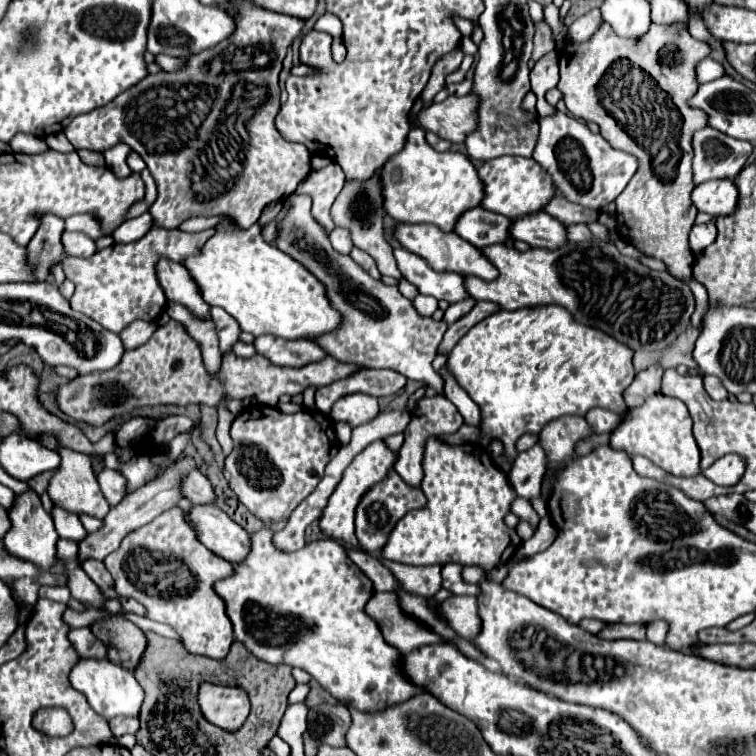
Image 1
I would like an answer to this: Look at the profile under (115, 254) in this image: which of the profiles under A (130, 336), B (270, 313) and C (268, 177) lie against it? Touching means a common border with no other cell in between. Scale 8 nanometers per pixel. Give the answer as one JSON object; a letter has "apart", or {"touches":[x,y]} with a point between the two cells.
{"A":{"touches":[137,320]},"B":{"touches":[201,248]},"C":{"touches":[165,227]}}

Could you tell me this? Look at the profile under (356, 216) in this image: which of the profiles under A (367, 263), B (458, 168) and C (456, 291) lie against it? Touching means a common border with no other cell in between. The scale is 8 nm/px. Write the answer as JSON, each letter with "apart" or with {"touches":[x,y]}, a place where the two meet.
{"A":{"touches":[371,257]},"B":{"touches":[382,191]},"C":{"touches":[396,264]}}

